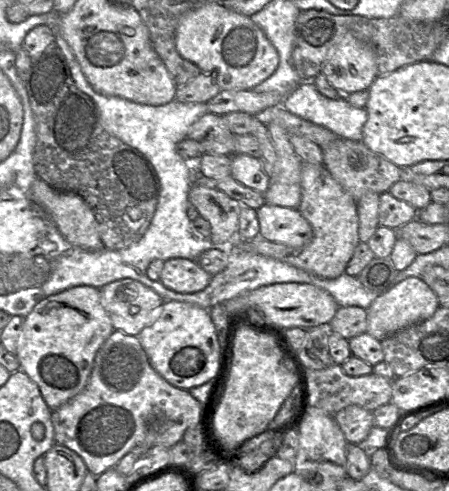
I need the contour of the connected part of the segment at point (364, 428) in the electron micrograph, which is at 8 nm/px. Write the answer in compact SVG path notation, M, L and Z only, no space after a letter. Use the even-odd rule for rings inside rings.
M349 405L333 416L346 440L350 444L358 444L368 436L374 426L372 412L358 405Z

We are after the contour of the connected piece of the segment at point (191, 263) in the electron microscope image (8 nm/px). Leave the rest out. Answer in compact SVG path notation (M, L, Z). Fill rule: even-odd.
M170 258L164 261L159 281L178 293L195 293L203 290L211 277L195 260Z

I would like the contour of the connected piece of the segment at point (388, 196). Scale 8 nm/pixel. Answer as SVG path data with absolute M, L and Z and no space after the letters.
M389 191L380 195L379 224L398 230L401 226L414 220L418 210L409 203L395 198Z

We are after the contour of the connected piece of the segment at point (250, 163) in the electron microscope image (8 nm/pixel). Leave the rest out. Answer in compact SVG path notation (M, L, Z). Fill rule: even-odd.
M246 154L231 155L231 175L241 184L261 194L266 192L270 183L260 160Z

